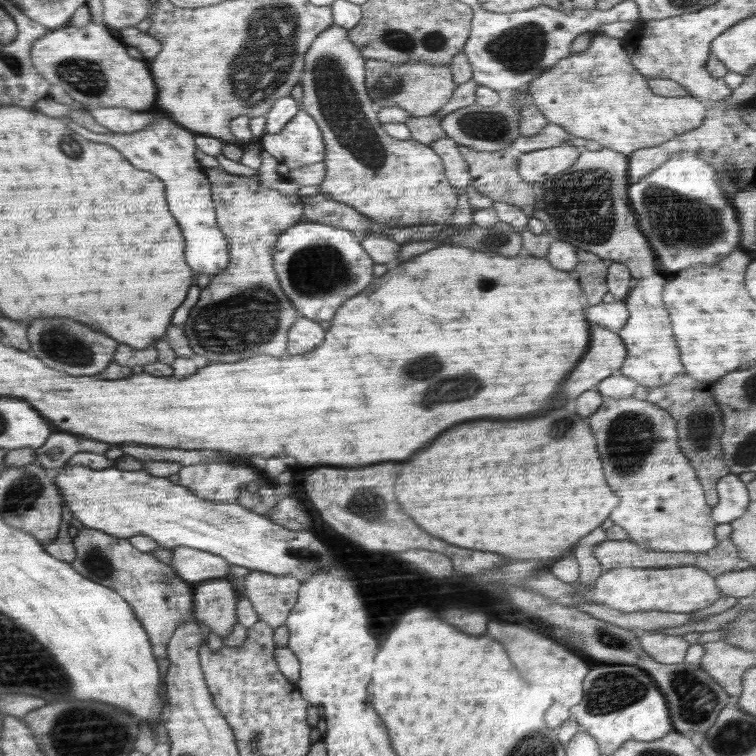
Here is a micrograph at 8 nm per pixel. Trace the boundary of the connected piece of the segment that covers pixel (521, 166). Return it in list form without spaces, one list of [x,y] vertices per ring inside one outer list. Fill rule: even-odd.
[[[572,140],[552,148],[543,148],[517,155],[518,174],[522,180],[541,185],[555,174],[570,168],[583,148],[572,144]]]

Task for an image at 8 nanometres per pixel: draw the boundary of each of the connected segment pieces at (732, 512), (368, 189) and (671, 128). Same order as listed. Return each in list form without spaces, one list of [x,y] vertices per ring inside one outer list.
[[[729,473],[718,480],[716,492],[719,502],[712,507],[711,514],[717,524],[732,522],[748,510],[750,498],[747,484],[739,480],[738,475]]]
[[[334,24],[318,34],[306,52],[300,82],[303,89],[301,108],[314,118],[326,143],[326,178],[318,184],[320,194],[368,216],[374,222],[375,230],[428,224],[430,220],[432,223],[445,223],[456,211],[457,193],[446,178],[442,159],[427,144],[412,138],[396,140],[382,130],[377,120],[379,108],[370,100],[365,86],[365,62],[359,48],[348,38],[348,31]]]
[[[603,33],[596,35],[591,38],[590,46],[585,52],[560,60],[522,91],[526,92],[526,98],[530,96],[532,104],[542,112],[548,123],[562,126],[573,138],[595,140],[602,146],[625,155],[630,155],[641,148],[664,144],[666,140],[672,140],[682,132],[698,128],[704,121],[707,103],[690,95],[665,97],[654,94],[648,86],[647,78],[631,64],[628,47],[629,42],[623,39]]]

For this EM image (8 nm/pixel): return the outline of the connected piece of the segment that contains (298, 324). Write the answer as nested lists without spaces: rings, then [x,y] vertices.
[[[300,316],[288,330],[285,356],[301,355],[314,350],[325,340],[325,331],[319,322]]]

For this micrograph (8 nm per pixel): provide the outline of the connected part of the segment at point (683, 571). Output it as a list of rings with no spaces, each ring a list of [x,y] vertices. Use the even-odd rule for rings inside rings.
[[[694,566],[668,568],[614,568],[602,572],[596,584],[586,590],[578,589],[578,593],[586,599],[599,602],[603,606],[620,610],[621,612],[640,612],[642,610],[660,610],[665,612],[680,612],[691,614],[713,604],[718,597],[723,596],[716,588],[714,577],[706,570]]]

